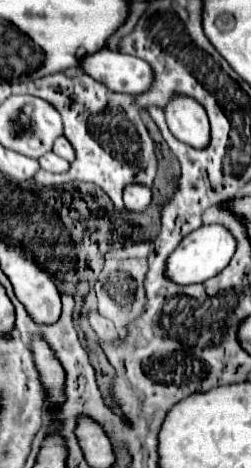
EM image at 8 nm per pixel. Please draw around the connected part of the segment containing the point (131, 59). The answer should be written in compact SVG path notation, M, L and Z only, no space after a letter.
M104 47L104 51L96 51L94 55L86 55L80 69L92 79L104 83L108 89L130 95L144 93L152 83L152 69L146 61L108 47Z

